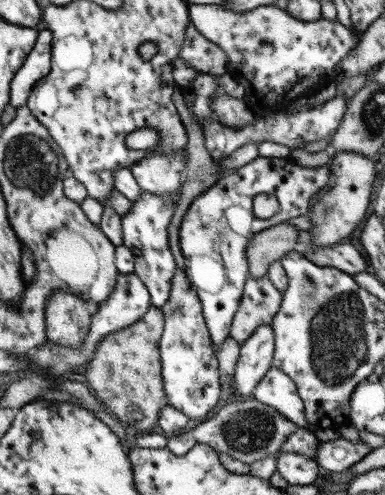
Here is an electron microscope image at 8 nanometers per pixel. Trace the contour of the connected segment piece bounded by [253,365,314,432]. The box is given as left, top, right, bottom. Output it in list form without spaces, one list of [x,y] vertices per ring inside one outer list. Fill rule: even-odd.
[[[270,366],[268,373],[259,380],[253,397],[277,410],[290,422],[314,432],[305,417],[303,400],[297,393],[295,382],[280,368]]]

